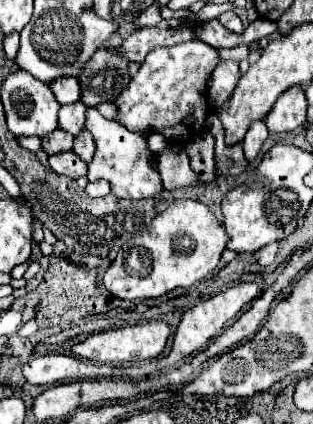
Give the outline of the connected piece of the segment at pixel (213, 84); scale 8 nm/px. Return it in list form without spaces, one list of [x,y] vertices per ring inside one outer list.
[[[228,60],[220,62],[211,74],[209,80],[209,100],[215,108],[219,108],[237,86],[241,75],[239,71],[239,62]]]

